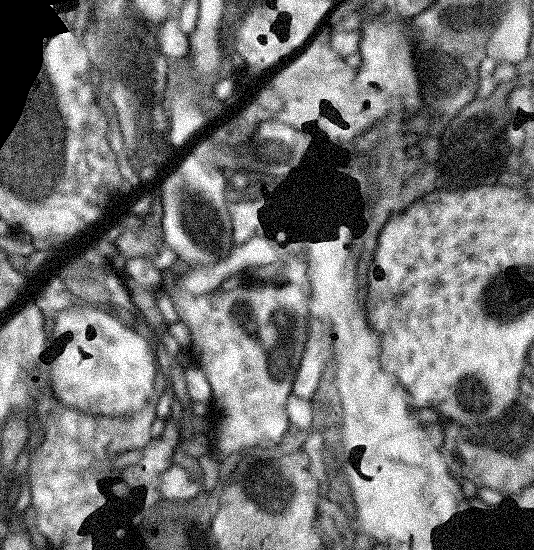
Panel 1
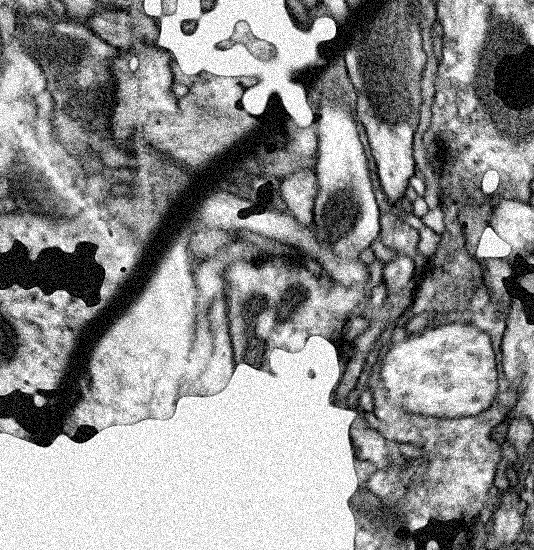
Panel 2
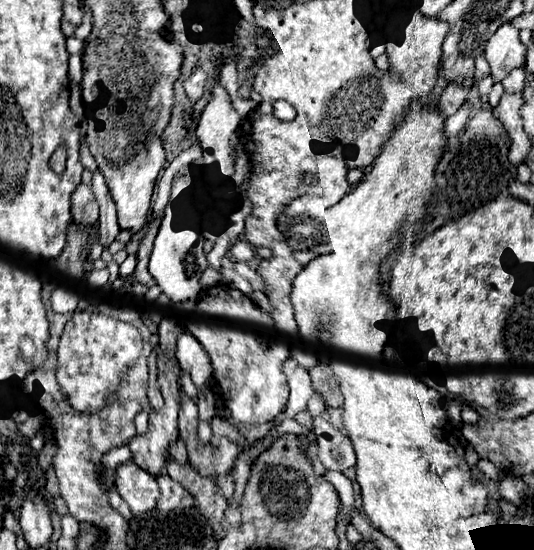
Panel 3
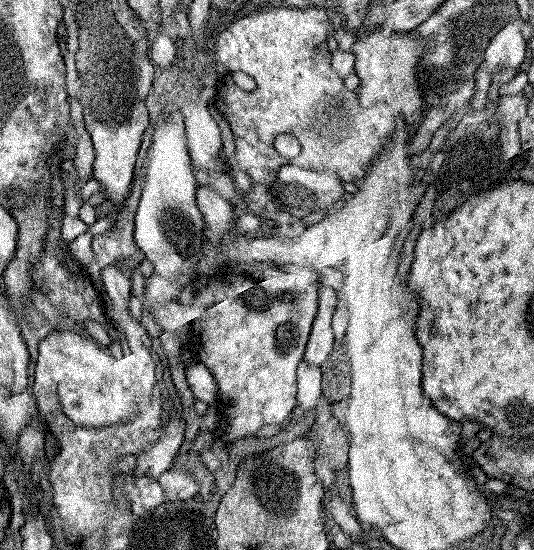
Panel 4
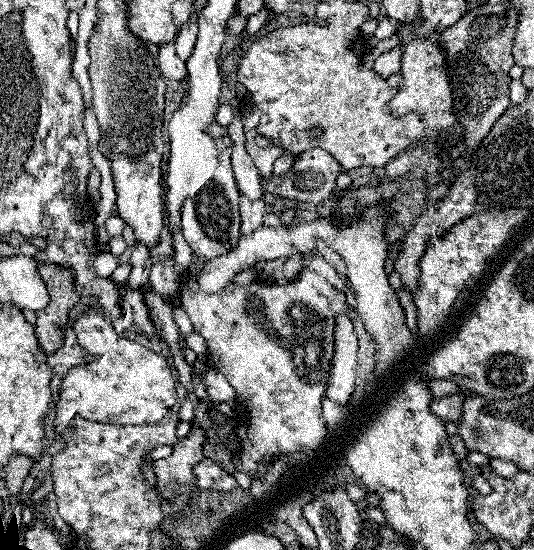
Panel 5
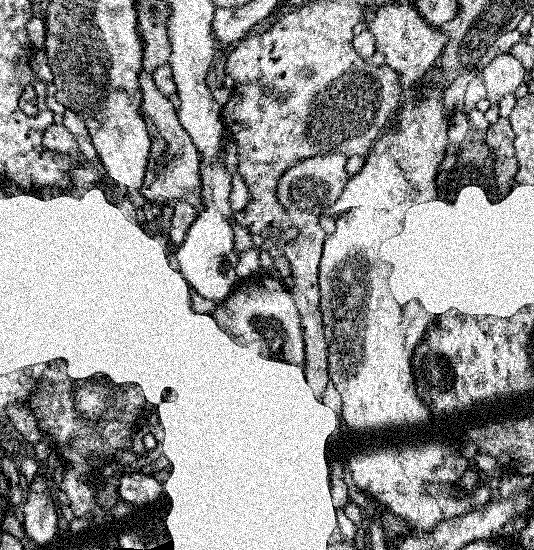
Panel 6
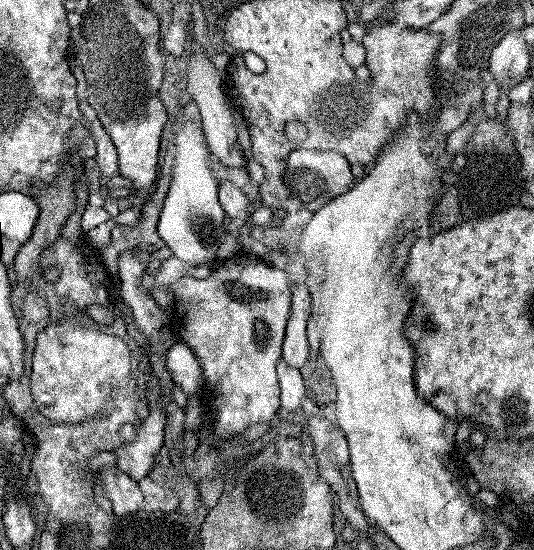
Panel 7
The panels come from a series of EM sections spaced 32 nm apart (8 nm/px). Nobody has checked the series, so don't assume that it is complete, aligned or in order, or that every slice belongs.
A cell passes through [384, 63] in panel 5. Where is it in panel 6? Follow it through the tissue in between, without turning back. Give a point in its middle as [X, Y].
[365, 44]

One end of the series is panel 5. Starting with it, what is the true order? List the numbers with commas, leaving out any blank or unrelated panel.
5, 1, 2, 4, 7, 3, 6

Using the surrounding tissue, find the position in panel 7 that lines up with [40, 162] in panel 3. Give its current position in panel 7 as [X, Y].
[36, 104]

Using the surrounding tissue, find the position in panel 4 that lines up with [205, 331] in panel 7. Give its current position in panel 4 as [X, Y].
[223, 350]

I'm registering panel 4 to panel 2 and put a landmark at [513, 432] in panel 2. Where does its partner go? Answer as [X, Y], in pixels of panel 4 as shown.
[38, 446]

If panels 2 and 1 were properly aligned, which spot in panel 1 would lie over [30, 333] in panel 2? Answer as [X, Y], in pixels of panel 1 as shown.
[469, 291]

